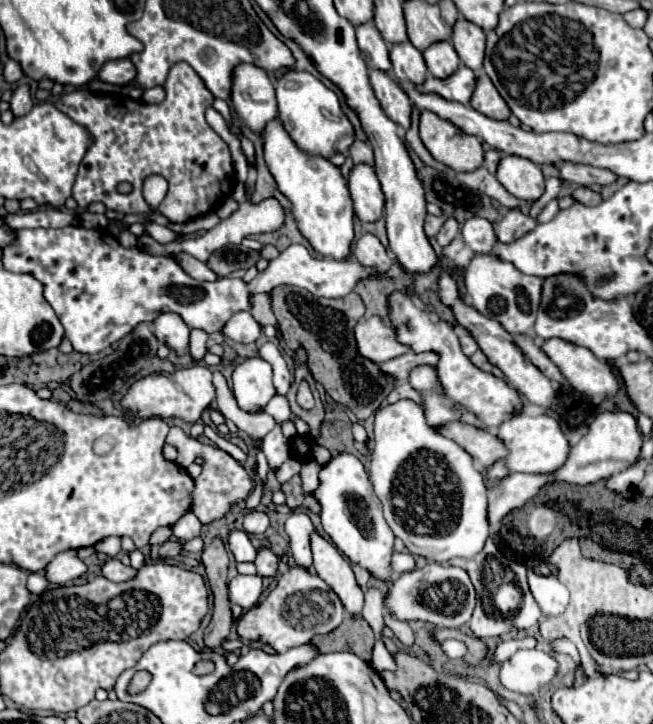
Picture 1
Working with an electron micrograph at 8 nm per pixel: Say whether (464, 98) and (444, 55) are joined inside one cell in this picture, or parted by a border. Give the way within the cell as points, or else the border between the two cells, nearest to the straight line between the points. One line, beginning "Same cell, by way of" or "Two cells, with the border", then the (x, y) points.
Two cells, with the border (429, 73), (432, 74), (432, 76), (437, 77), (450, 76), (450, 74), (453, 74), (459, 68), (459, 65), (461, 65), (461, 63)

